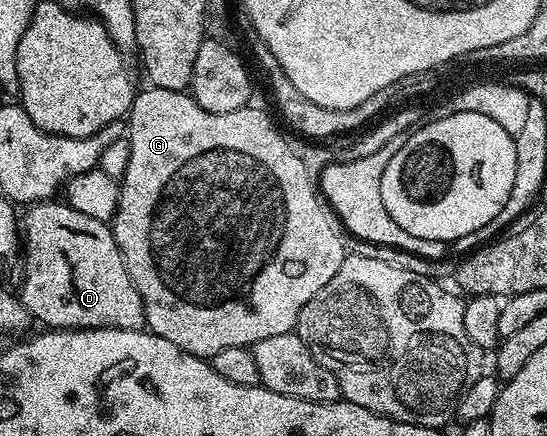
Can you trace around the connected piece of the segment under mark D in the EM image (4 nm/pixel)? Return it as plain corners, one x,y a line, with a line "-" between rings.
44,201
32,203
26,208
27,216
24,214
21,219
21,259
23,255
23,284
17,287
19,302
23,308
31,314
36,324
47,329
70,329
73,327
116,327
126,331
138,331
145,324
145,309
141,301
141,293
133,285
129,277
129,269
125,269
125,261
121,257
121,249
117,249
115,235
111,232
110,226
93,217
85,217
85,213
77,213
77,209
67,206
63,201

